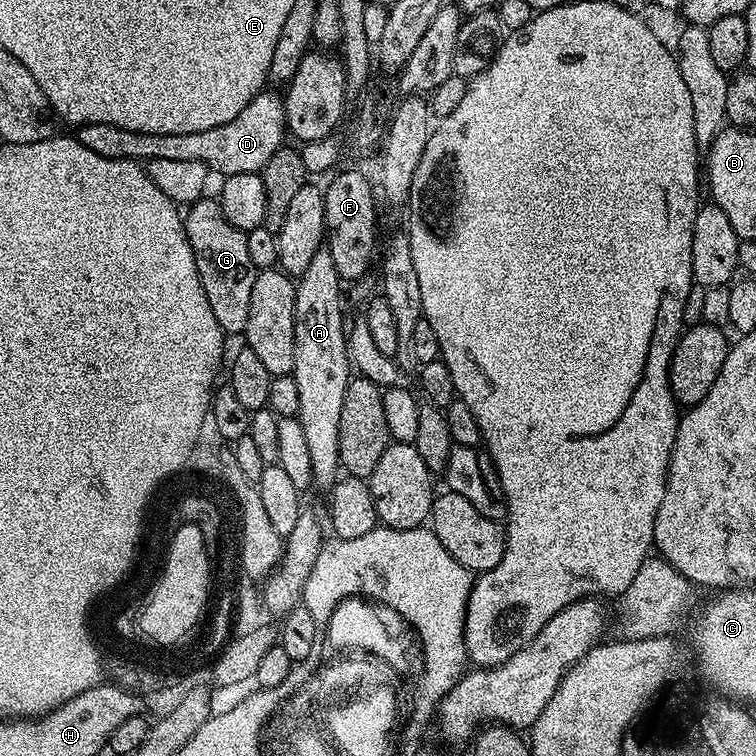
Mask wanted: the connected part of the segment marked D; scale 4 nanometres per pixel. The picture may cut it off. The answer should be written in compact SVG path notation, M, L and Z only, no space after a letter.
M265 90L255 96L238 114L222 126L194 134L142 134L140 131L124 130L109 123L90 123L81 125L76 132L77 139L84 146L106 158L147 162L154 158L177 159L182 161L200 161L209 171L218 172L221 177L240 173L263 171L266 162L283 147L287 135L285 106L283 97L277 92Z

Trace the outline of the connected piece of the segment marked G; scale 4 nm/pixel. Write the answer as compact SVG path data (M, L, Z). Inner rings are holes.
M201 198L187 209L183 217L186 238L194 250L198 278L206 290L206 302L214 310L218 326L225 334L243 333L246 318L250 318L250 293L254 291L257 268L250 262L250 249L246 246L246 233L238 226L226 222L219 199Z

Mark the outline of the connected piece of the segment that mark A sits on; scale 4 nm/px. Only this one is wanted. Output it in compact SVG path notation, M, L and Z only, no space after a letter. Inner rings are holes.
M321 246L314 254L295 285L294 366L291 374L298 388L295 417L302 426L310 450L313 485L328 490L342 472L338 426L342 422L342 398L346 398L350 379L350 361L346 320L344 324L340 300L342 281L326 246Z

